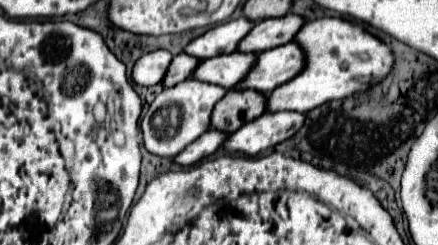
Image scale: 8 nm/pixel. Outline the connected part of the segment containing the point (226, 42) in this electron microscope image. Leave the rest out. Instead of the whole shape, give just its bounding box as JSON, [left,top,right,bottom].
[184,16,254,60]

